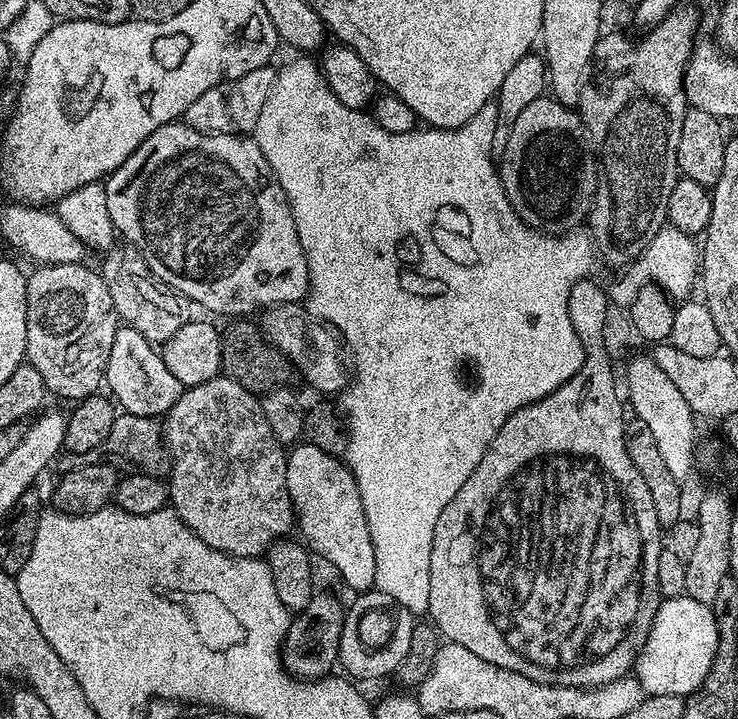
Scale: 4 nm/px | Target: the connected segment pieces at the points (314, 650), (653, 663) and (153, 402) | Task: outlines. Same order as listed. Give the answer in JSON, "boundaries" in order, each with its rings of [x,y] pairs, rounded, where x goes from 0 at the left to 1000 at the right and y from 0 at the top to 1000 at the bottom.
{"boundaries":[[[[427,825],[415,848],[400,855],[392,866],[388,887],[381,901],[381,918],[392,939],[400,944],[420,947],[438,944],[457,925],[462,887],[469,882],[466,854],[457,834],[444,828]]],[[[928,828],[915,829],[907,834],[896,833],[886,865],[881,871],[881,882],[866,907],[862,908],[859,939],[878,968],[925,968],[931,971],[947,960],[957,937],[962,937],[962,926],[967,921],[967,910],[972,904],[973,865],[967,865],[967,854],[961,841]]],[[[172,453],[154,465],[138,529],[148,540],[145,544],[150,555],[176,579],[221,580],[236,565],[236,559],[241,559],[247,544],[241,526],[225,515],[225,506],[209,480],[191,462]]]]}

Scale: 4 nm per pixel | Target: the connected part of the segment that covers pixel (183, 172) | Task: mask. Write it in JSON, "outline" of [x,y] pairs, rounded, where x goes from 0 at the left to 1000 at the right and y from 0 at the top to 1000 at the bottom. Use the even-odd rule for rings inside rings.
{"outline":[[[234,170],[209,181],[160,236],[154,236],[150,245],[140,252],[144,264],[144,292],[149,295],[149,309],[157,317],[157,327],[169,341],[178,342],[188,350],[191,359],[206,382],[226,398],[232,405],[243,409],[251,419],[262,417],[272,423],[282,434],[293,439],[314,439],[309,442],[325,442],[332,437],[341,437],[347,423],[356,426],[373,426],[375,423],[407,423],[417,409],[417,371],[409,342],[404,337],[404,325],[398,314],[396,293],[390,289],[390,281],[379,266],[379,257],[374,255],[367,239],[358,227],[358,216],[346,193],[332,192],[325,186],[299,186],[297,189],[275,189],[272,184],[262,184],[251,177],[247,170]]]}

